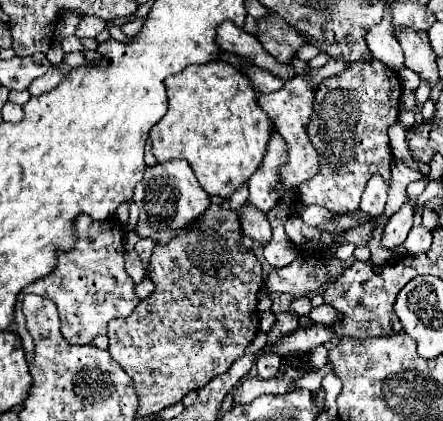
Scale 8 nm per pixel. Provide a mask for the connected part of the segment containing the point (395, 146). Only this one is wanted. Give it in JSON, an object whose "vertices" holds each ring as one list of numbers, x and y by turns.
{"vertices":[[398,121,392,123,392,127,388,129,388,135,390,135,390,147,392,147,392,155,400,161,404,161,410,169,416,169,416,161,412,161,412,157,408,155,408,149,406,149,406,129,404,125]]}

